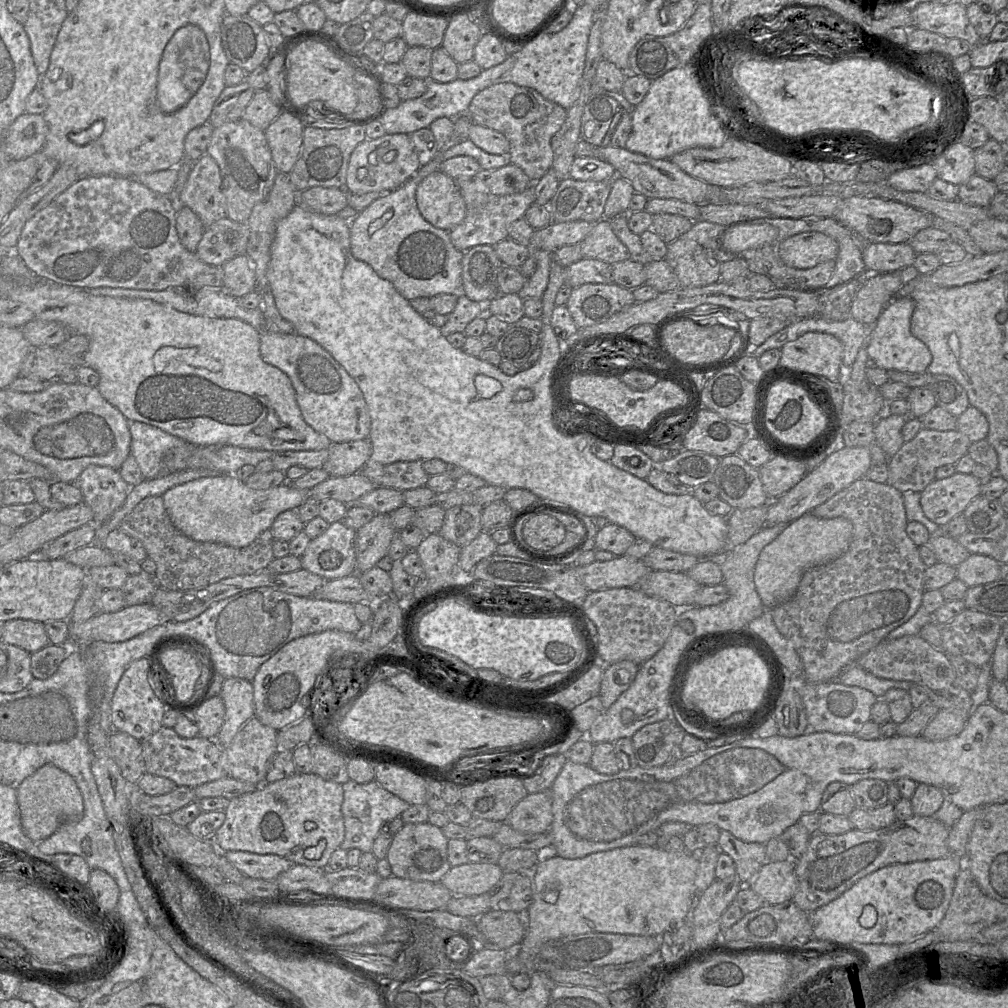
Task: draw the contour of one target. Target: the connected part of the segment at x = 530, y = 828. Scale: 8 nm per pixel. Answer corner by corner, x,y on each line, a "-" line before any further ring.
551,791
528,794
512,809
504,823
522,833
543,833
553,821

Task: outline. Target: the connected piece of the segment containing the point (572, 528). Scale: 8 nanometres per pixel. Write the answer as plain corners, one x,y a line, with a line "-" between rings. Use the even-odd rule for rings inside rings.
546,511
521,517
514,534
518,543
530,551
556,554
575,544
582,535
581,529
575,517

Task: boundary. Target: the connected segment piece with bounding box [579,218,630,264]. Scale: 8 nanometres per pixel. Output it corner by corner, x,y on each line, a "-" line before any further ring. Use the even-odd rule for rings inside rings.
602,218
579,243
583,258
592,258
613,264
630,259
627,247
611,228
610,220

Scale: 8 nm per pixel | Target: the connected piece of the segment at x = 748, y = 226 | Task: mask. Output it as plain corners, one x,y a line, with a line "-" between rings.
745,223
727,226
720,235
721,247
728,253
770,244
777,238
778,229
768,223

